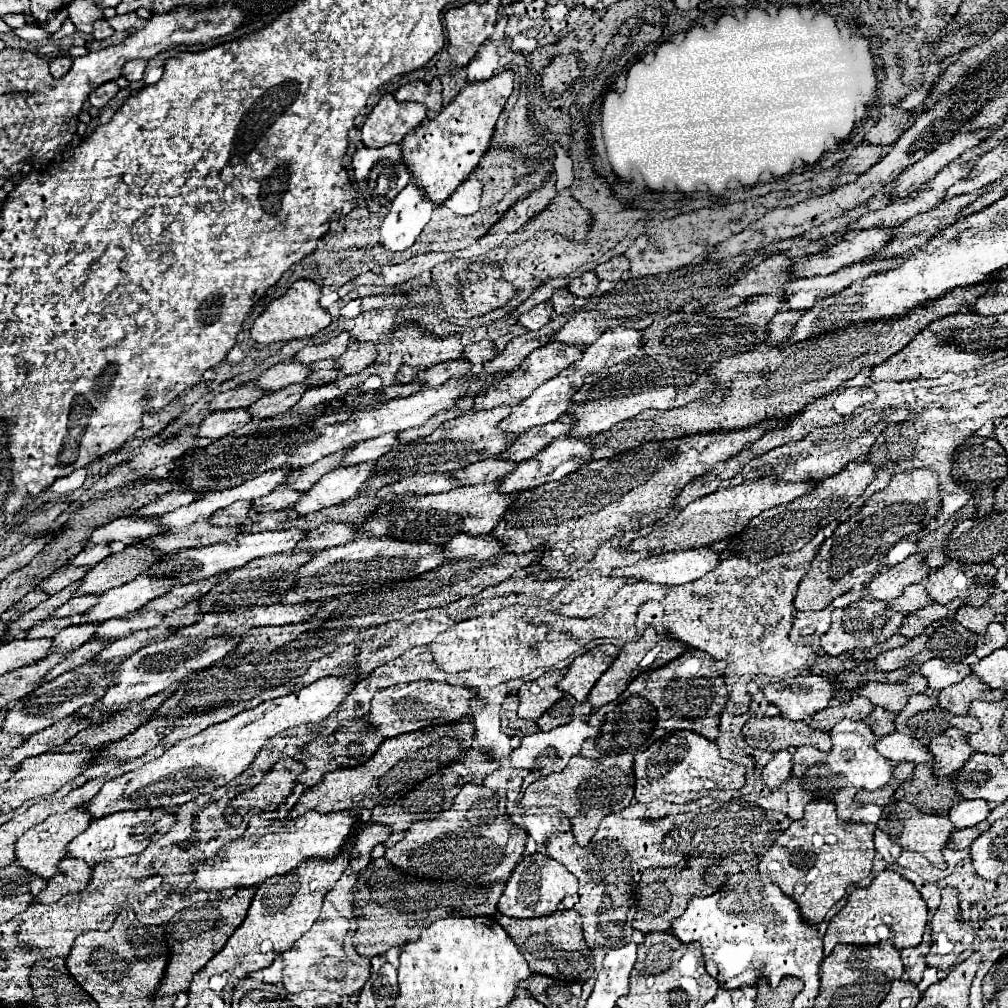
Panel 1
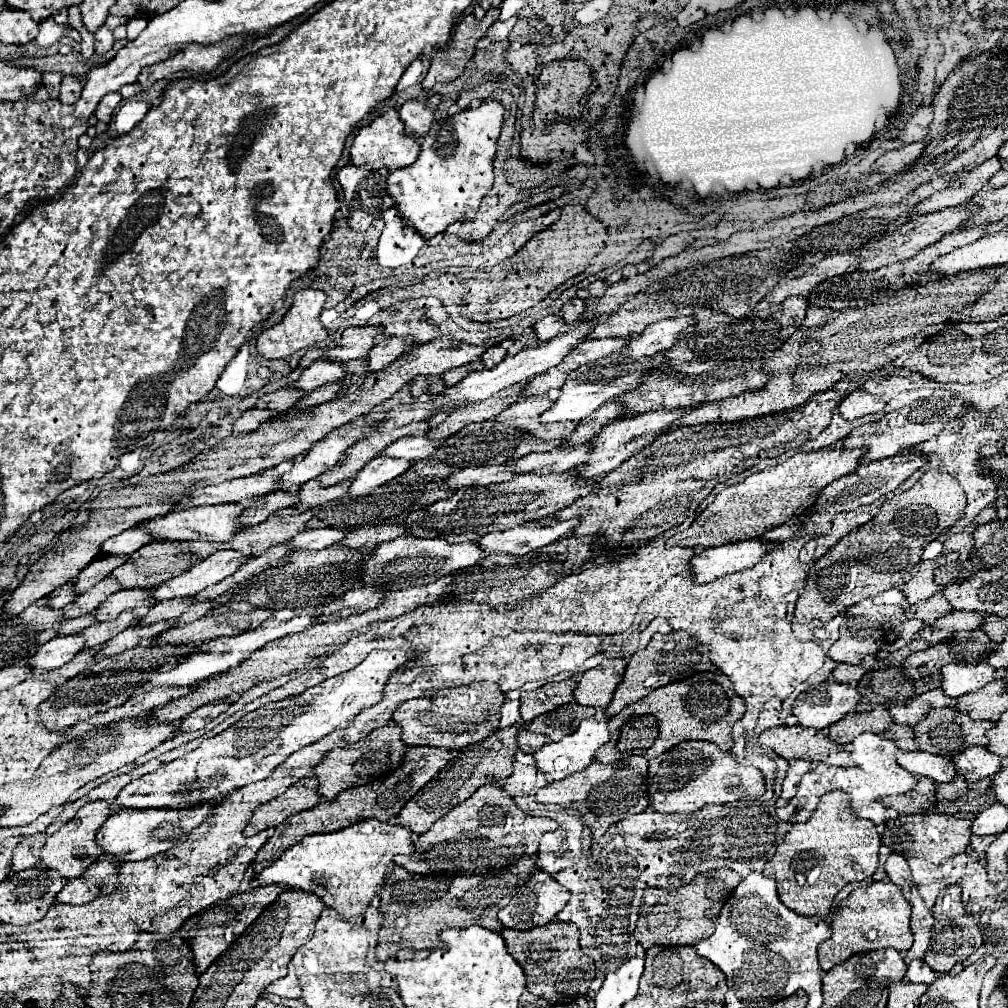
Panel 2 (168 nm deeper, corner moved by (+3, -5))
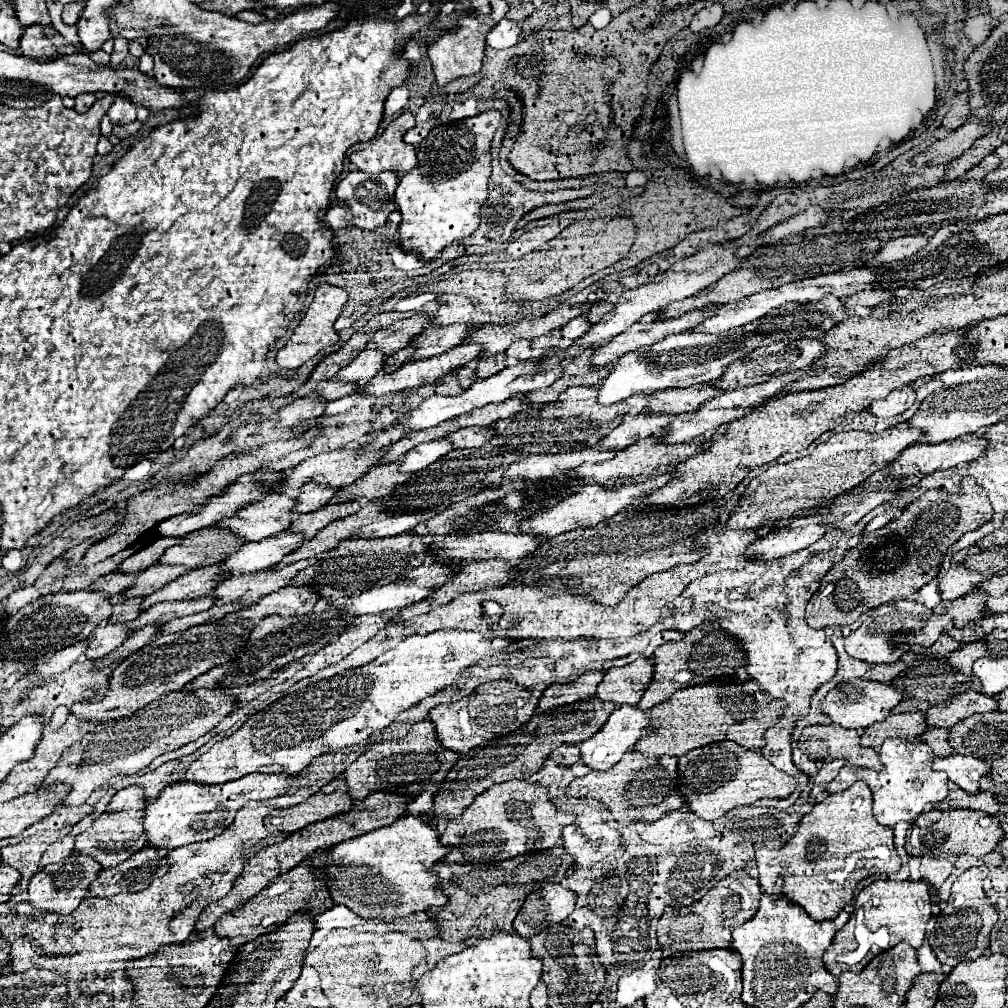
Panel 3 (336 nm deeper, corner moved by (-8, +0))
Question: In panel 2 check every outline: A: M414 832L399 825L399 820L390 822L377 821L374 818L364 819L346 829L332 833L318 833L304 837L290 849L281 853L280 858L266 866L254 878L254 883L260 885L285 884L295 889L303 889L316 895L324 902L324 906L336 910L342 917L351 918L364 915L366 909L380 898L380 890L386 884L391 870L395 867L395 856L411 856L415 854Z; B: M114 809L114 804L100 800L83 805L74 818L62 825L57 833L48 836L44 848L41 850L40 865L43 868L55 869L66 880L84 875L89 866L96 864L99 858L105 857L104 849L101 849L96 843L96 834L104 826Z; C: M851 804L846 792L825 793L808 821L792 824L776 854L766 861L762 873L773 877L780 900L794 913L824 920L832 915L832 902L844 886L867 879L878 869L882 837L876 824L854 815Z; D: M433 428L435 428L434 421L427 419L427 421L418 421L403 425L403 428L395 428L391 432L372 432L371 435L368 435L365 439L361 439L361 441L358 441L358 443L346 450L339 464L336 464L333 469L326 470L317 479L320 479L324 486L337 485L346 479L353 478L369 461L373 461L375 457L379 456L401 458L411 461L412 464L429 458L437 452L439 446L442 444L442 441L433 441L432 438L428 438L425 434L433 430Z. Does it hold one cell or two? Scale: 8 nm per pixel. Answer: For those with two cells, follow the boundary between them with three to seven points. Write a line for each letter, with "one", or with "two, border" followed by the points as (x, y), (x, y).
A: one
B: one
C: one
D: two, border (424, 434), (410, 435), (394, 440), (381, 455)

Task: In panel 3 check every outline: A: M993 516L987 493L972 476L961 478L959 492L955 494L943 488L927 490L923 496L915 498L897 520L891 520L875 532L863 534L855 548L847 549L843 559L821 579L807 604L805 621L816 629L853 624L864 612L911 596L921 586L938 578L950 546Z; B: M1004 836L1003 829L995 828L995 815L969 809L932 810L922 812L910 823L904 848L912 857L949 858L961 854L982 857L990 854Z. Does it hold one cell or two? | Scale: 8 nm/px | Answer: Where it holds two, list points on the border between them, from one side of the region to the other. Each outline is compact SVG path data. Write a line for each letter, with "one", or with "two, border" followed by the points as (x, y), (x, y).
A: one
B: one

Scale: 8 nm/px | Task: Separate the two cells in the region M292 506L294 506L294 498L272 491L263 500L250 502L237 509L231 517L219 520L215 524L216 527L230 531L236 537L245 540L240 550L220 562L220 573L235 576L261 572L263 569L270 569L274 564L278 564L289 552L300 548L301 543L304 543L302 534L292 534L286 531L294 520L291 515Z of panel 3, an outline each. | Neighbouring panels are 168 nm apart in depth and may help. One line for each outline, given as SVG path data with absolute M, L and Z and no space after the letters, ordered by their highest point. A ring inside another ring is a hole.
M272 491L263 500L250 502L237 509L231 517L222 518L215 526L245 541L263 540L289 529L294 520L292 506L294 498Z
M287 531L259 541L245 541L240 550L220 562L220 573L235 576L270 569L289 552L300 548L301 543L304 543L302 534Z

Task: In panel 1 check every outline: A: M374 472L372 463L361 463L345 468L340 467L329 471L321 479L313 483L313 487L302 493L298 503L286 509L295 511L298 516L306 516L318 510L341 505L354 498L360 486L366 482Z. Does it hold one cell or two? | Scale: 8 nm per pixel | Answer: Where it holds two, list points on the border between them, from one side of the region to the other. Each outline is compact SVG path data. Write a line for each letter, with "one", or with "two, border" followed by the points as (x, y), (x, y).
A: one

